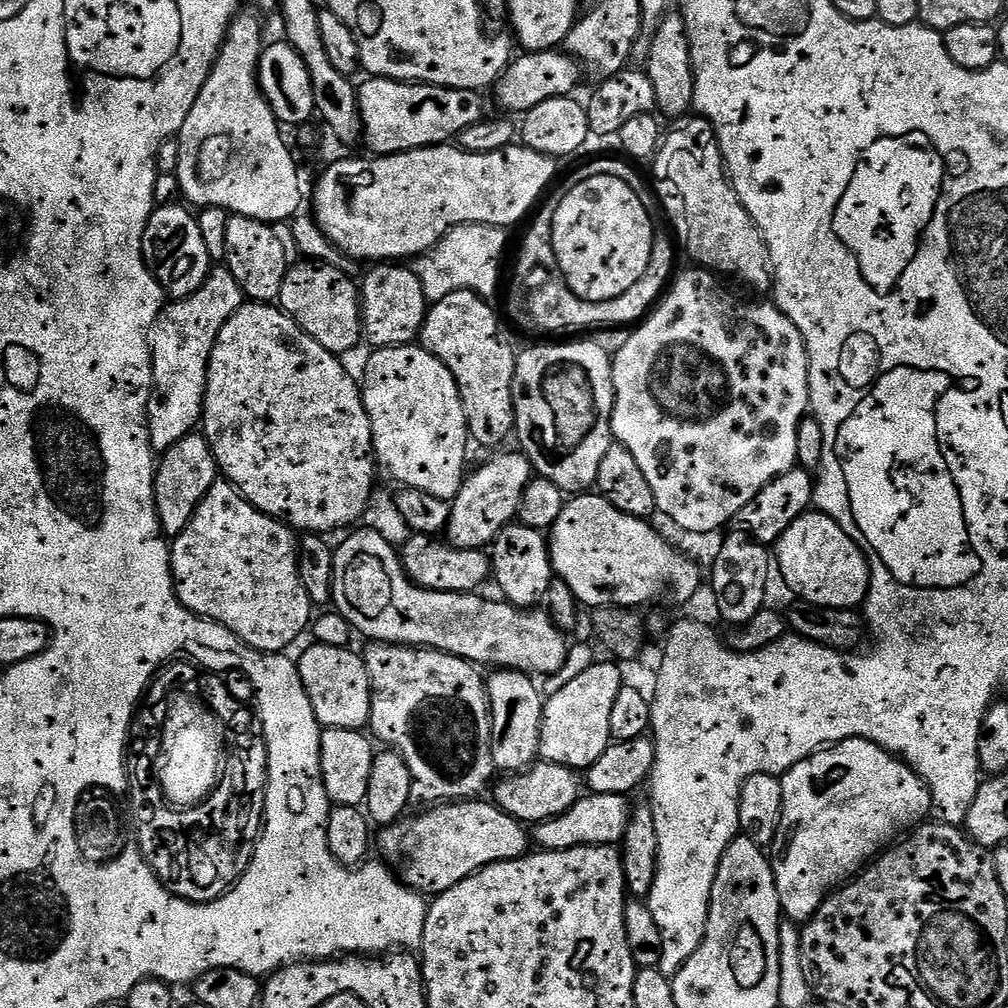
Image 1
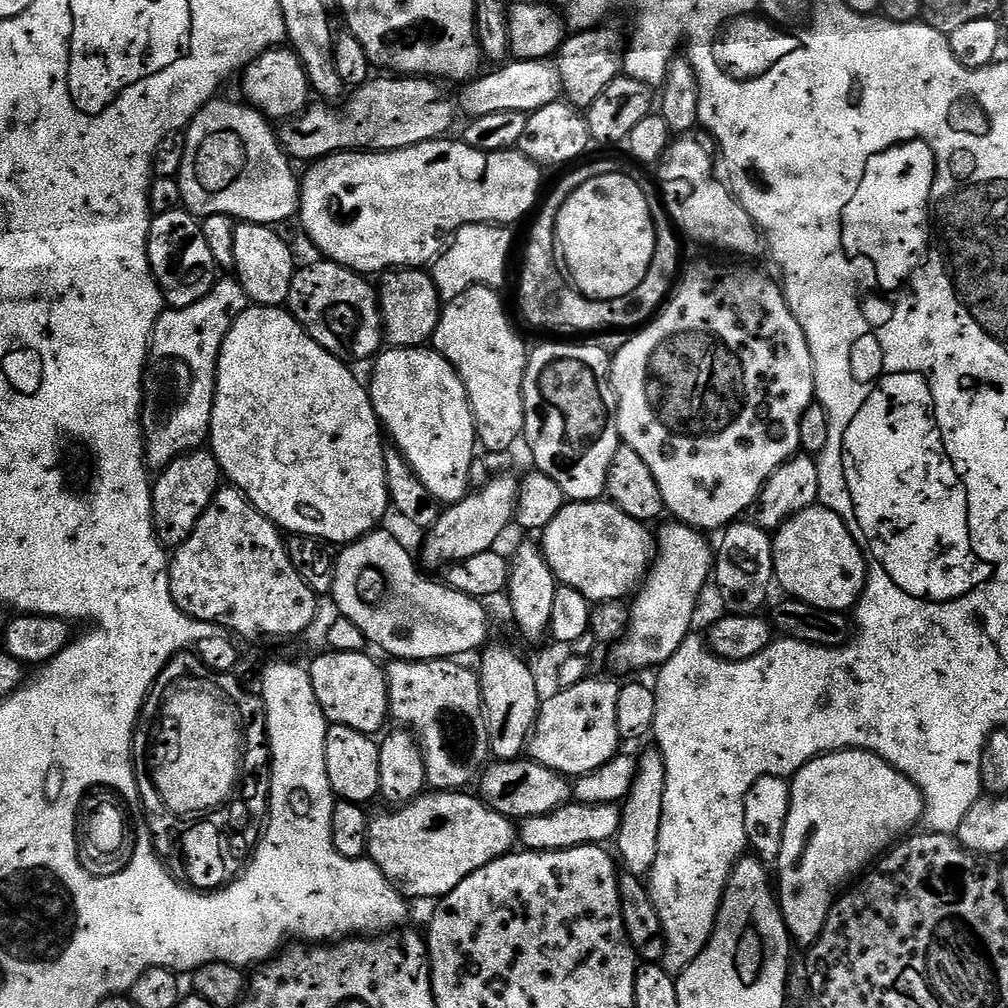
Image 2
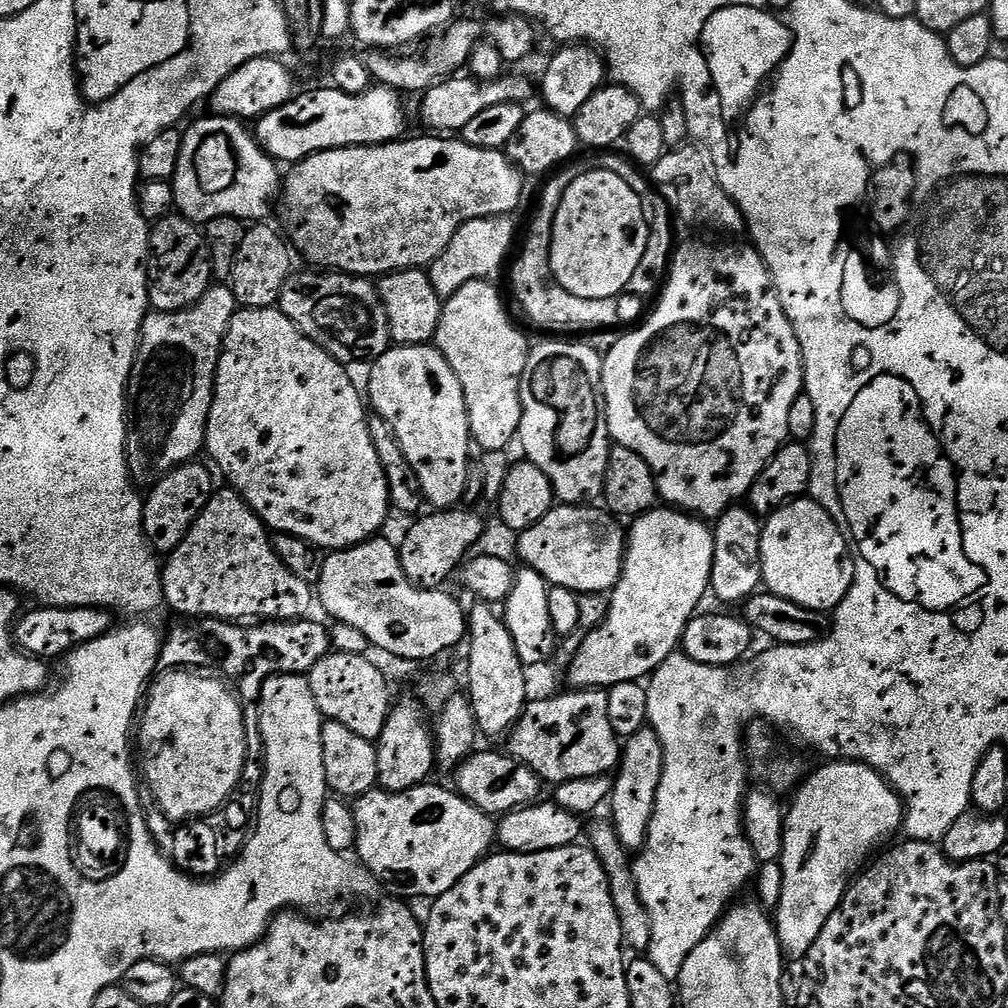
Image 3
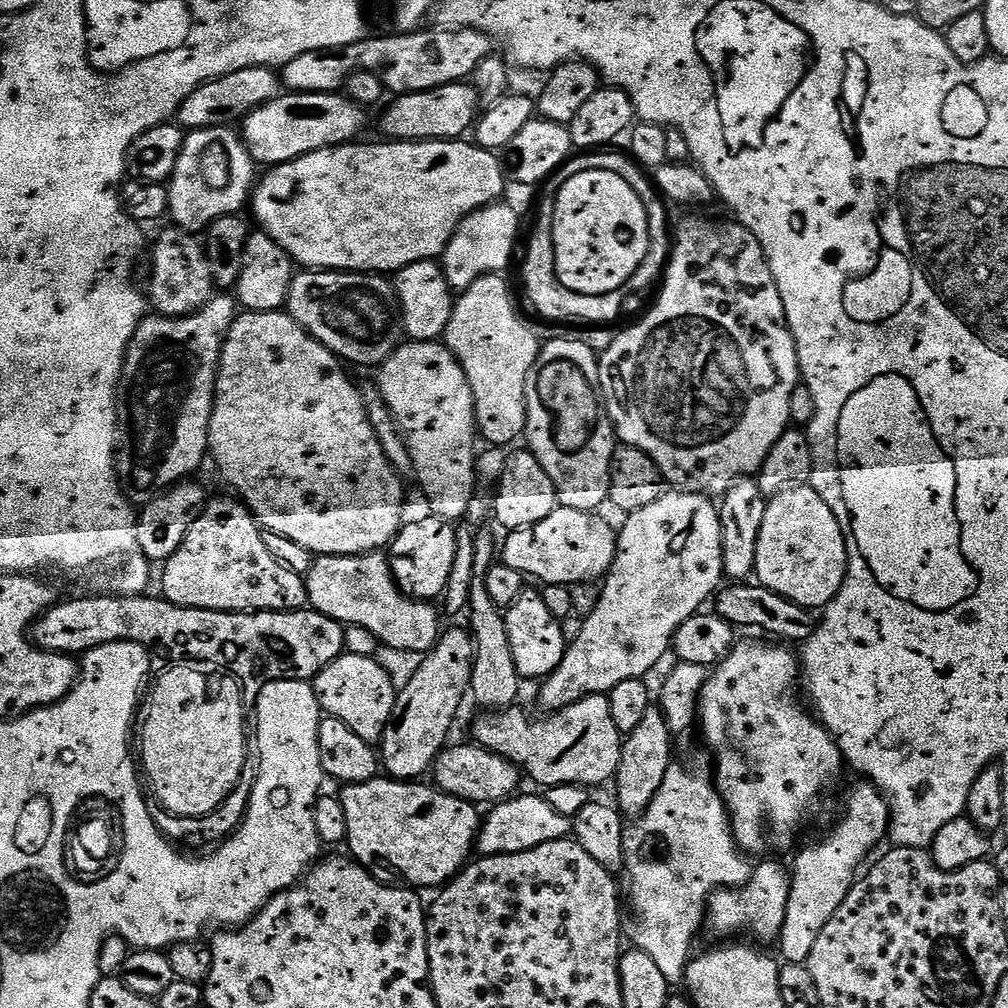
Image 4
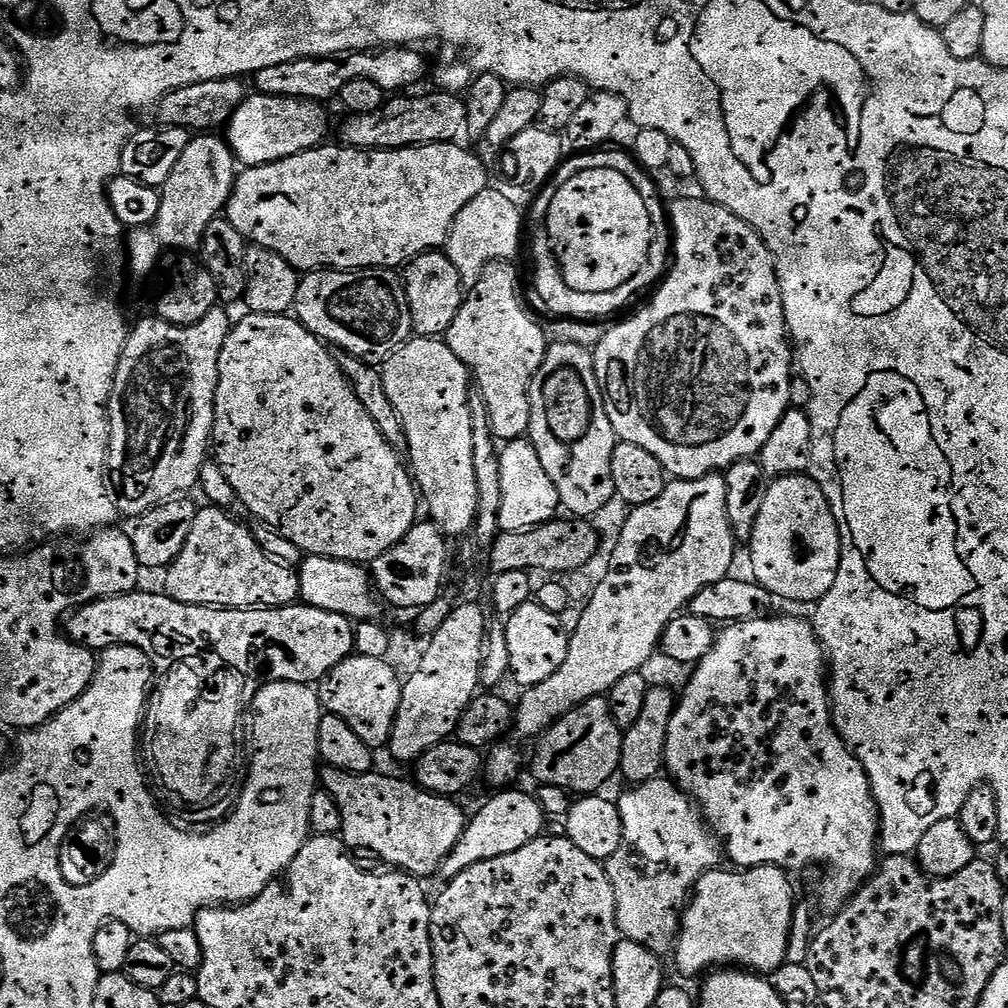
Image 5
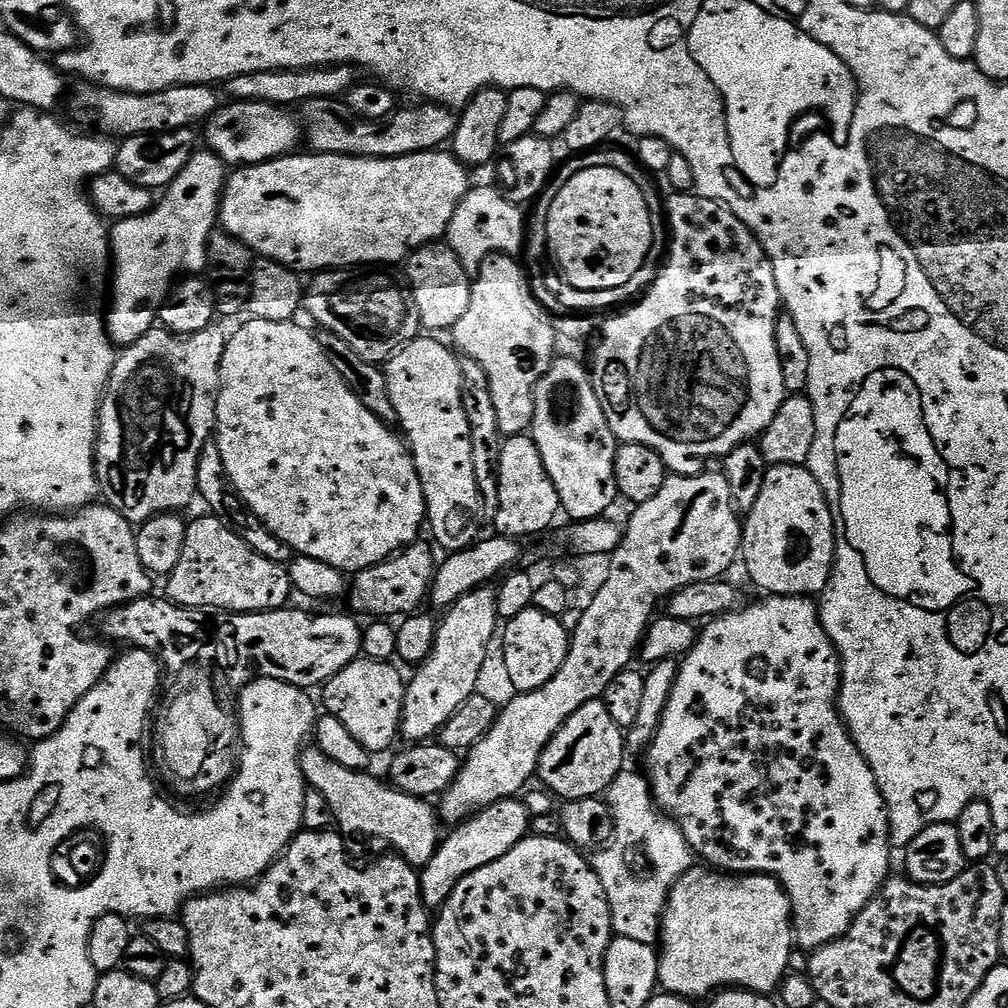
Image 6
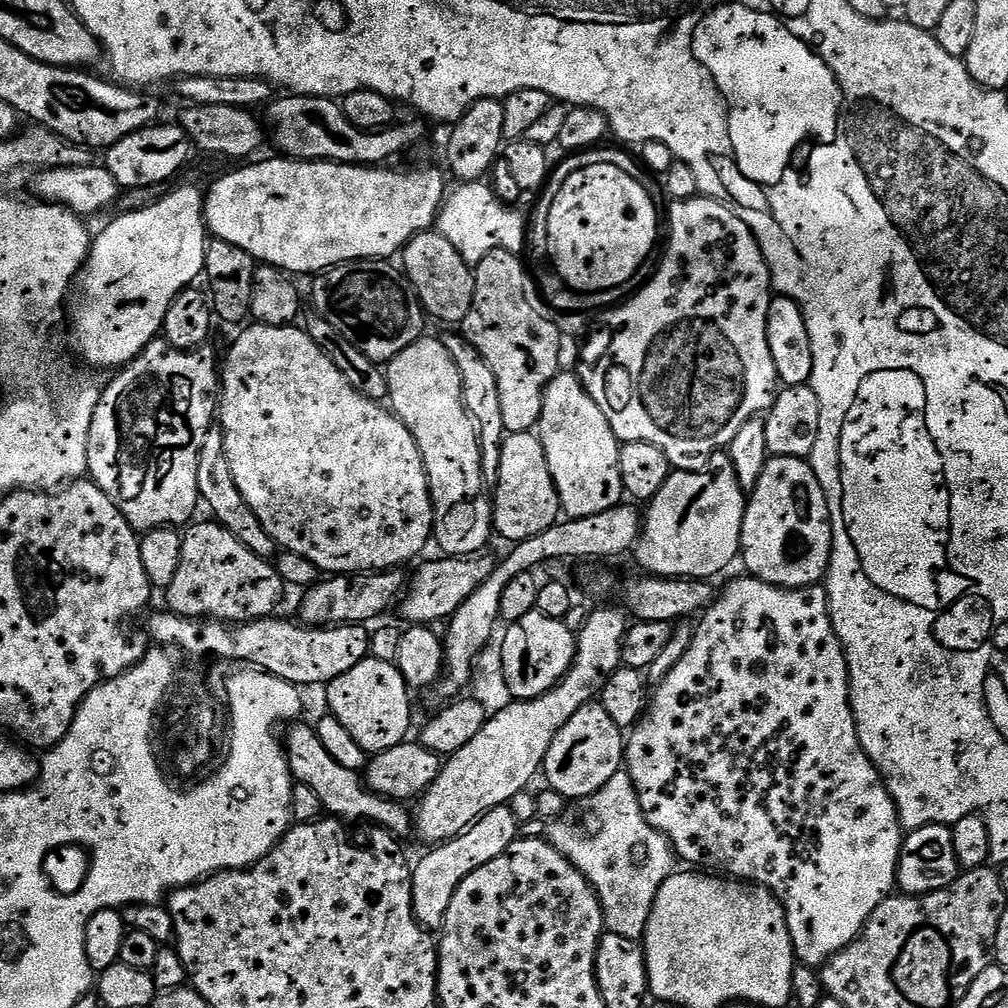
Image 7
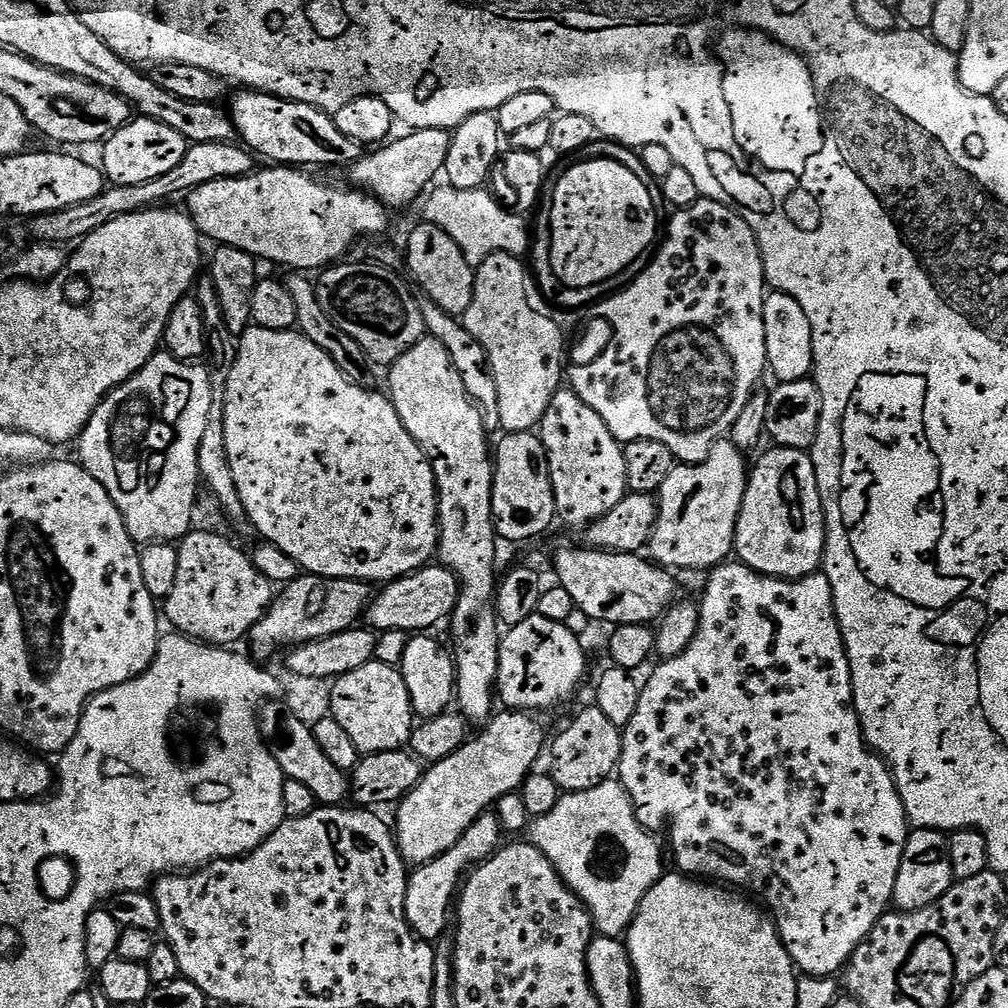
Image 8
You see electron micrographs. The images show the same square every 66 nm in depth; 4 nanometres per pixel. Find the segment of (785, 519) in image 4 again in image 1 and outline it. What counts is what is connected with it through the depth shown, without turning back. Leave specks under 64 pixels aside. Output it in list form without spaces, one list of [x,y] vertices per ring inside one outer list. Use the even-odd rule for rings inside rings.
[[[819,510],[803,512],[792,523],[790,530],[775,545],[774,560],[778,565],[778,576],[788,583],[788,588],[803,603],[819,608],[859,609],[868,596],[872,572],[868,568],[868,557],[838,526],[834,518]]]

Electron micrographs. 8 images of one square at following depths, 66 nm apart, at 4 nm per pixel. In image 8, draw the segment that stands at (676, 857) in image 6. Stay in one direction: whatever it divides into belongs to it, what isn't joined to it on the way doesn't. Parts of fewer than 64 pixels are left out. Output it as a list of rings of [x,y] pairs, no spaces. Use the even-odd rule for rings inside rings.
[[[609,778],[590,790],[564,792],[550,814],[535,817],[530,824],[531,843],[558,870],[558,874],[588,907],[595,931],[602,936],[623,937],[638,914],[638,906],[650,889],[665,875],[664,856],[655,835],[638,822],[628,791],[619,779]]]

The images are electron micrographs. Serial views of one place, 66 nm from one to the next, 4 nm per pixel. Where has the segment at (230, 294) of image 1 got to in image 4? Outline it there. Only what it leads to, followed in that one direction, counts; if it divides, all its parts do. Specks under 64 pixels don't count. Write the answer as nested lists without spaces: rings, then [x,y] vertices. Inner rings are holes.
[[[216,294],[210,303],[202,310],[189,316],[161,316],[159,314],[145,315],[128,344],[128,352],[124,356],[124,372],[120,375],[120,387],[116,410],[118,413],[118,475],[120,486],[124,489],[125,496],[133,505],[143,506],[149,504],[161,492],[189,479],[191,472],[200,468],[200,463],[206,460],[208,450],[208,427],[212,417],[212,404],[216,401],[216,374],[220,370],[220,352],[224,349],[224,338],[232,328],[232,321],[238,315],[238,304],[231,295]]]

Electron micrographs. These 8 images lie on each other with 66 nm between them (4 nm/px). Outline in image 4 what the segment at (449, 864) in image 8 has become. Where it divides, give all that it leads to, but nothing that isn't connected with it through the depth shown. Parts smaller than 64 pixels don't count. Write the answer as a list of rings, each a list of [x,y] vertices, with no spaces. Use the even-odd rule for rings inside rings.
[[[517,794],[500,801],[491,809],[489,816],[483,817],[480,825],[480,835],[476,838],[475,851],[481,857],[505,856],[518,854],[526,850],[534,850],[546,842],[563,840],[573,831],[573,821],[567,816],[558,814],[554,806],[543,795],[523,796]]]

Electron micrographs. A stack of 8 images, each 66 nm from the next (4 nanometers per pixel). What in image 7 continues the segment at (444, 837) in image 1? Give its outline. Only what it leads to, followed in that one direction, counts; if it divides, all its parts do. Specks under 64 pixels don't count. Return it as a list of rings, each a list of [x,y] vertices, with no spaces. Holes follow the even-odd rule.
[[[293,723],[287,729],[289,732],[288,740],[286,736],[286,751],[293,781],[310,786],[310,790],[318,794],[325,813],[329,817],[339,818],[345,822],[369,820],[370,823],[376,824],[372,826],[379,826],[397,838],[404,838],[407,832],[411,833],[414,828],[414,820],[410,812],[404,809],[407,807],[401,801],[385,800],[383,796],[371,792],[361,773],[346,770],[346,766],[338,766],[338,762],[334,762],[334,758],[326,754],[326,746],[322,746],[315,727],[311,723],[304,723]]]

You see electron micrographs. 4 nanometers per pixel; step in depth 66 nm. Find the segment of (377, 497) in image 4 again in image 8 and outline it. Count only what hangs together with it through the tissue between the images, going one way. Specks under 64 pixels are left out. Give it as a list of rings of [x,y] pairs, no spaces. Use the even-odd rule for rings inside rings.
[[[255,326],[239,337],[236,359],[227,369],[226,379],[226,450],[230,458],[230,470],[234,470],[234,482],[246,506],[249,525],[261,532],[263,539],[272,544],[282,554],[294,558],[305,573],[313,576],[328,576],[343,580],[363,580],[365,582],[387,582],[399,576],[408,576],[425,567],[437,555],[440,546],[440,495],[436,493],[436,479],[432,461],[423,452],[406,430],[398,410],[383,391],[358,386],[336,363],[314,342],[310,342],[299,331],[266,330]]]

